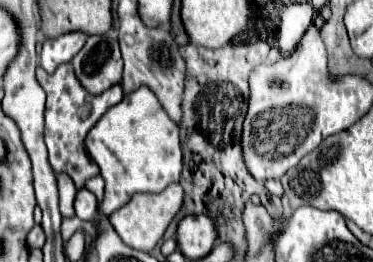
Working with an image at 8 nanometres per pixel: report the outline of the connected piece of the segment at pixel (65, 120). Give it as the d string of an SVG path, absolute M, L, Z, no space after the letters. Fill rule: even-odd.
M71 64L59 66L53 74L47 74L39 66L37 68L37 82L41 84L41 88L47 94L47 104L45 104L45 144L47 144L47 150L49 150L49 164L57 174L71 176L75 186L83 188L85 180L99 174L97 164L87 156L85 136L111 106L115 106L115 104L119 104L123 100L123 88L121 88L121 84L115 84L107 92L103 92L99 96L87 94L87 90L75 78Z

